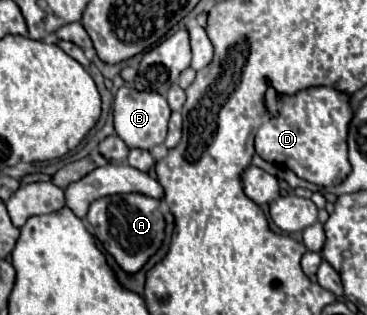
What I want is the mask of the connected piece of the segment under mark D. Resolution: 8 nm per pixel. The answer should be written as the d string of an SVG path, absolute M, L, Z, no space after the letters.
M311 87L305 91L299 91L297 95L281 97L283 107L279 111L279 117L271 117L269 123L265 123L261 129L257 129L255 135L255 149L257 153L277 165L285 165L293 173L297 173L301 179L321 187L337 187L347 179L351 173L351 163L347 159L347 125L351 121L351 107L349 107L349 95L339 93L333 87Z

